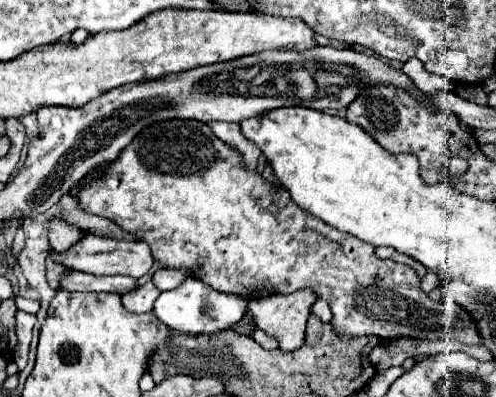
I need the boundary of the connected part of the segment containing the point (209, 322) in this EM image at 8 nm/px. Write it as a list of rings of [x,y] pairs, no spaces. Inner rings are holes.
[[[189,275],[177,289],[163,291],[155,301],[155,315],[169,329],[183,331],[187,335],[213,335],[225,329],[231,329],[247,313],[247,299],[219,293],[205,285],[201,279]]]

